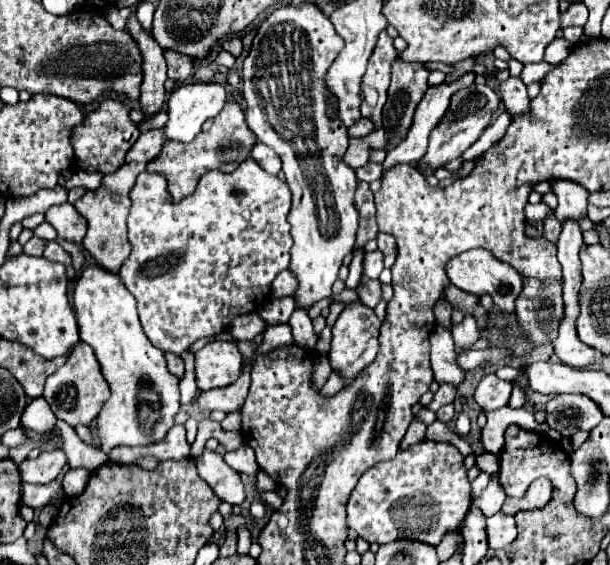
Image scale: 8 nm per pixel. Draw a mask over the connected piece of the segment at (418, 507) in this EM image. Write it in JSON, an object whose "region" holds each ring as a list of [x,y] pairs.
{"region":[[[419,441],[405,451],[399,451],[395,459],[383,461],[367,469],[347,501],[347,527],[355,529],[359,537],[369,543],[391,543],[395,539],[419,539],[429,545],[437,545],[445,531],[459,529],[471,505],[471,485],[467,481],[467,469],[463,455],[451,443]]]}

